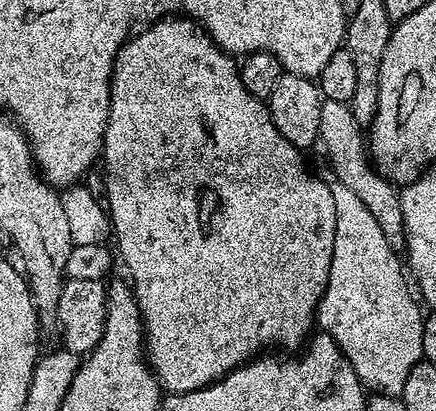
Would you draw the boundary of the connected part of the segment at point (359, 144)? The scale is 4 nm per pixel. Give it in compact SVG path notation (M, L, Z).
M329 102L321 104L321 128L319 129L318 145L323 146L327 153L325 162L337 172L342 181L362 201L369 213L377 220L378 227L385 234L385 239L396 251L402 251L405 246L403 232L403 204L401 194L392 183L380 176L365 145L365 130L353 116L350 105L346 102Z

